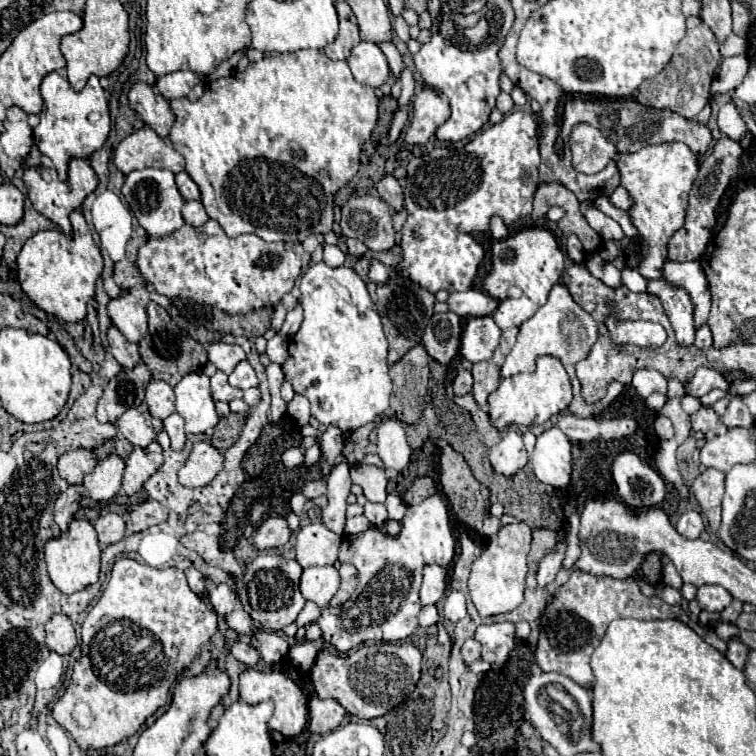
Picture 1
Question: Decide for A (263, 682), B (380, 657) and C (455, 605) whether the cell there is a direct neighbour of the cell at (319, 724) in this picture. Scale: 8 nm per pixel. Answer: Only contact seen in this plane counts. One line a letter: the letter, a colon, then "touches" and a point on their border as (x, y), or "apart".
A: touches (308, 714)
B: touches (334, 699)
C: apart

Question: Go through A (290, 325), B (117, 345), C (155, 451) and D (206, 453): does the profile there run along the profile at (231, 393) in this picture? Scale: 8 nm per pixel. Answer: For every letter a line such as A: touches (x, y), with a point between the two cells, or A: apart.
A: apart
B: apart
C: apart
D: apart

